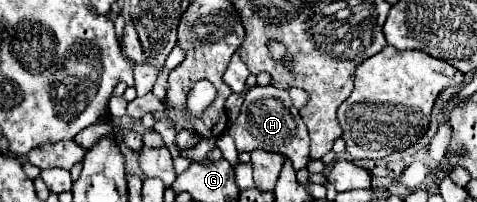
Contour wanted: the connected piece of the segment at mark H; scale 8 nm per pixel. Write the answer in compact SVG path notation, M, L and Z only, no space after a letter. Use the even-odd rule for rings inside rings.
M254 86L252 90L248 90L240 108L240 116L230 124L228 134L234 138L238 152L252 152L256 148L262 148L266 152L278 152L290 158L296 170L306 168L310 160L308 128L302 122L298 110L292 106L288 92L276 86Z

